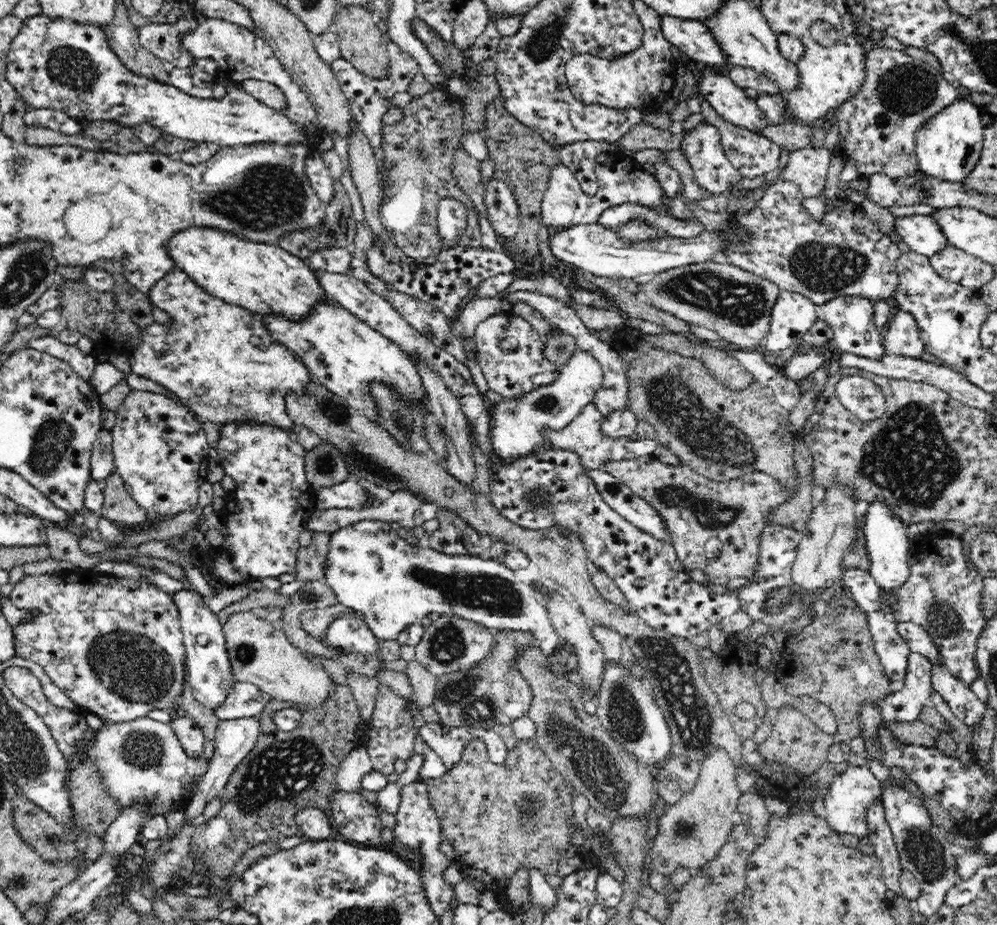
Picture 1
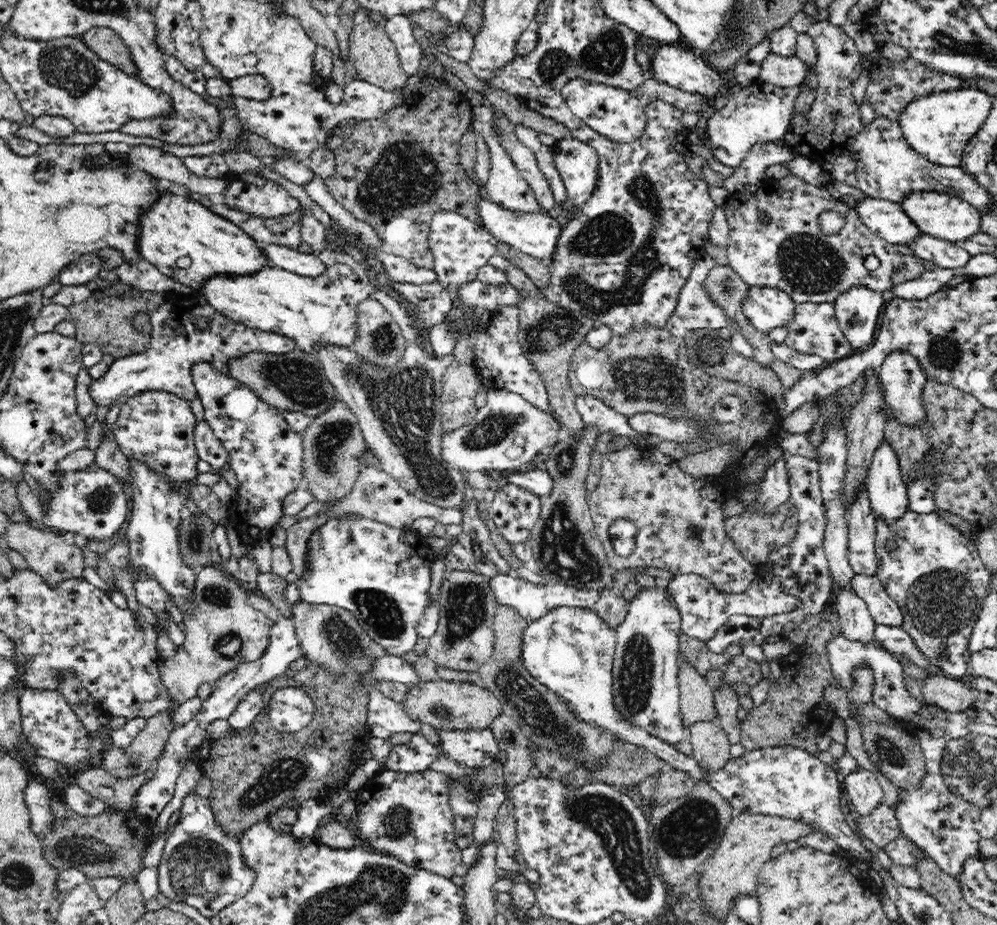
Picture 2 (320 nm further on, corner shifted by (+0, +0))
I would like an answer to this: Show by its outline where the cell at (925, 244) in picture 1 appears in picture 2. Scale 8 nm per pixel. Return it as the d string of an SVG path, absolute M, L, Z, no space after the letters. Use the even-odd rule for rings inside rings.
M865 197L856 200L855 210L870 231L894 246L910 244L923 235L901 203Z

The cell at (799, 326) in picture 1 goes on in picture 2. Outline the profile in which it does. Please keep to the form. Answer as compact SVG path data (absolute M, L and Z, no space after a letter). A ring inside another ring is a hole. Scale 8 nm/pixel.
M749 286L744 313L749 323L762 334L793 321L796 302L783 290L763 286Z

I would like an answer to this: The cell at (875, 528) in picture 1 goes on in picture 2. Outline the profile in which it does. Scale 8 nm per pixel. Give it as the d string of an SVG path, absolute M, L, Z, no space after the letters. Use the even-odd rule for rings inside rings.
M885 440L877 446L865 486L871 514L877 520L883 520L888 525L893 524L909 509L907 484L903 482L898 460L893 450L885 444Z

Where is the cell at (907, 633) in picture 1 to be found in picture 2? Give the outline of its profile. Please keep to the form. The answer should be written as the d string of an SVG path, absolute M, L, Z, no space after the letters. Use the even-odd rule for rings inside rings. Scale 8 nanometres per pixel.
M855 574L852 585L857 595L865 600L877 625L901 626L903 614L899 606L890 598L877 575Z

